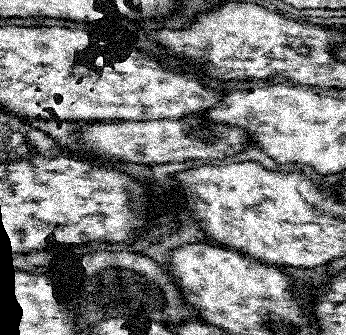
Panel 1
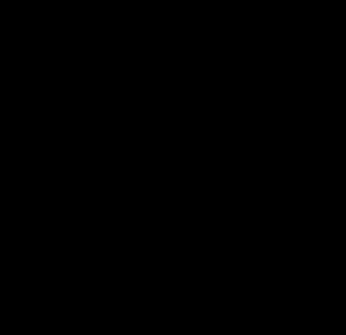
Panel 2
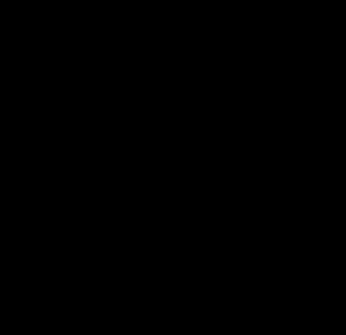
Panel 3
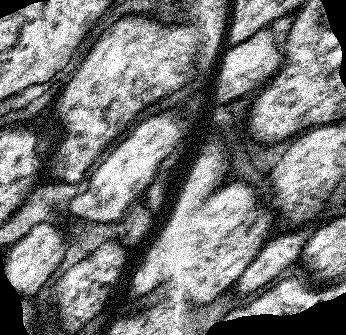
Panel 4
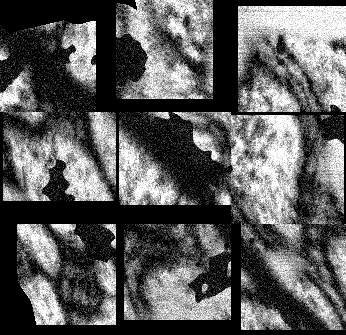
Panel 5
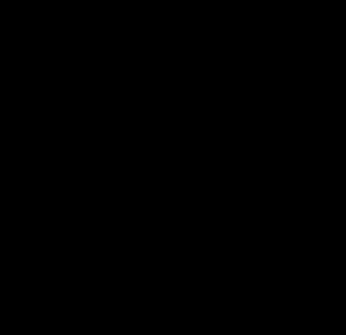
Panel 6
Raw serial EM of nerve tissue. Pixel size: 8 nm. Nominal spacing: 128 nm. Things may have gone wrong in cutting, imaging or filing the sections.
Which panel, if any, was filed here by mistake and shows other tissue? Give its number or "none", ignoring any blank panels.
none

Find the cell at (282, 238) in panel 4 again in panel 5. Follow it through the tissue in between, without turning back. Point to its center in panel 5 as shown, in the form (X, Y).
(44, 250)

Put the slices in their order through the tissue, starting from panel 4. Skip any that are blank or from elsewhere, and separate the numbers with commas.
4, 5, 1

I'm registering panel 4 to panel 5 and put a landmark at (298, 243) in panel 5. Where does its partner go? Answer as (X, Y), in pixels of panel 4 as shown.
(181, 39)

